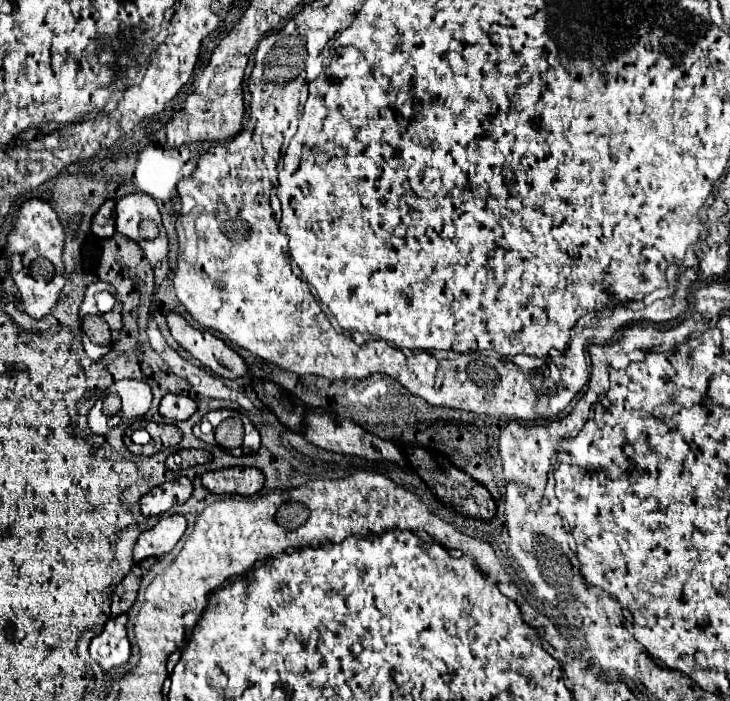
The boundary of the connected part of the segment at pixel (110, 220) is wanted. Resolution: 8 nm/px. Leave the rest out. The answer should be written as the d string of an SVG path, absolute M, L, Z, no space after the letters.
M106 201L92 219L92 233L100 239L114 235L114 201Z

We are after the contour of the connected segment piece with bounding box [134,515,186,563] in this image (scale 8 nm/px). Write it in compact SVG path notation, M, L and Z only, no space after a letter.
M170 515L162 517L152 529L144 531L136 541L136 557L134 563L146 559L146 557L160 557L174 549L178 539L184 535L186 519L182 515Z

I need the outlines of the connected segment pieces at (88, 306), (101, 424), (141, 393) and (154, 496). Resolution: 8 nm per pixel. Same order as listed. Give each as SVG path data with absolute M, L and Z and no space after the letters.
M90 283L86 285L86 291L84 291L84 297L82 297L82 305L80 305L80 317L84 315L90 315L90 313L98 313L96 309L96 293L104 291L108 285L106 283Z
M98 399L96 405L88 413L88 427L96 435L106 435L106 415L102 413L102 401Z
M132 379L116 381L110 387L110 391L118 393L120 399L122 399L122 409L120 409L122 421L140 419L150 409L152 391L150 391L150 385L144 383L144 381L132 381Z
M178 477L174 481L168 481L168 483L162 483L162 485L150 489L146 495L142 495L140 511L144 517L162 515L172 505L186 503L190 495L192 495L192 481L188 477Z

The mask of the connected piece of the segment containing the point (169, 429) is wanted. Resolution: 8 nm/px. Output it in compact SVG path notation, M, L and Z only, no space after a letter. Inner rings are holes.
M134 421L126 435L124 435L124 443L126 447L132 451L132 453L138 453L138 455L152 455L152 453L158 453L170 445L176 445L180 443L182 439L182 433L176 425L160 425L160 423L150 423L150 421ZM134 429L146 429L152 437L152 441L148 445L136 445L130 435Z

